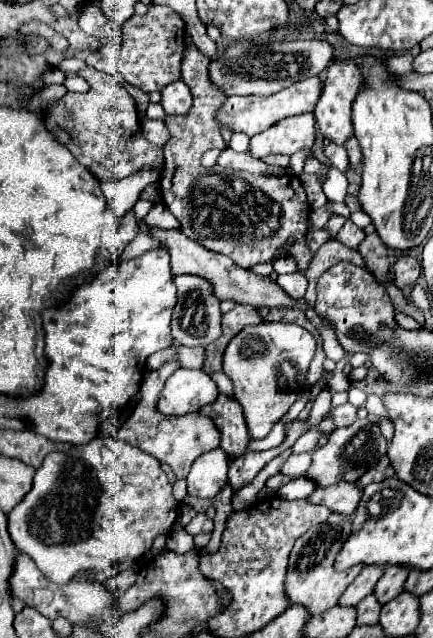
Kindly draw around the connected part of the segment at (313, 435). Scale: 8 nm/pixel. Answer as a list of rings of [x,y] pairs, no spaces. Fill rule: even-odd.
[[[327,419],[325,425],[321,423],[319,427],[305,431],[305,433],[297,439],[297,443],[293,445],[293,453],[311,453],[311,449],[317,447],[317,441],[321,439],[321,435],[327,435],[327,433],[331,433],[331,431],[335,431],[335,429],[337,429],[335,423],[333,423],[331,419]]]

